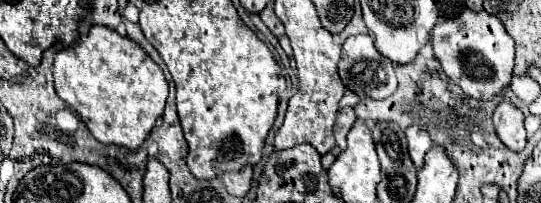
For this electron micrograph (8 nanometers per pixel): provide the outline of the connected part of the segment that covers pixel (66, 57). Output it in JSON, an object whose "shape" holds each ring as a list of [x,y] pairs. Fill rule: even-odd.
{"shape":[[[92,26],[88,36],[80,36],[70,46],[62,48],[54,56],[54,88],[60,100],[64,100],[86,124],[92,136],[102,144],[116,144],[128,150],[142,146],[158,116],[164,114],[168,98],[168,82],[158,64],[130,38],[120,36],[116,30],[104,26]]]}

